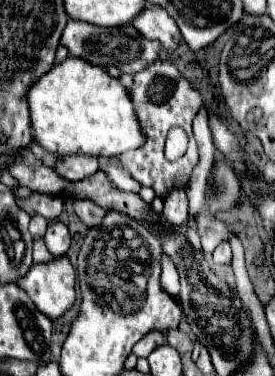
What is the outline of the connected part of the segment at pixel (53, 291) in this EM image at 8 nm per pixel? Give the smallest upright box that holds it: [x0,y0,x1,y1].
[18,255,76,319]

